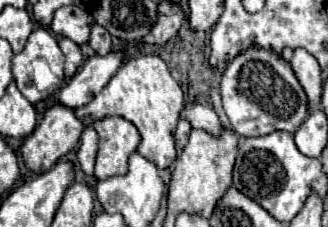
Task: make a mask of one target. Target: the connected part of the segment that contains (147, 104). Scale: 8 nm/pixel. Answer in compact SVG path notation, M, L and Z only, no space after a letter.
M136 55L118 69L118 73L108 81L108 85L88 105L78 107L76 113L84 125L94 125L98 119L114 115L120 115L126 121L134 123L142 135L138 153L142 153L142 157L146 157L148 161L154 161L154 165L164 171L178 157L174 129L178 125L182 109L184 93L170 75L168 65L158 55Z

